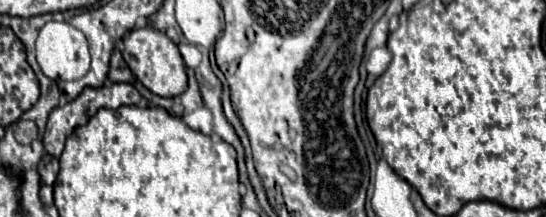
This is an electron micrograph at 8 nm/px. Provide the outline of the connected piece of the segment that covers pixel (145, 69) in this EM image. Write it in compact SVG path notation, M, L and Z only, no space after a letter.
M152 26L136 28L124 38L124 60L134 72L134 76L154 94L172 98L182 94L188 88L188 76L186 76L186 66L184 60L178 52L178 46L160 30Z

